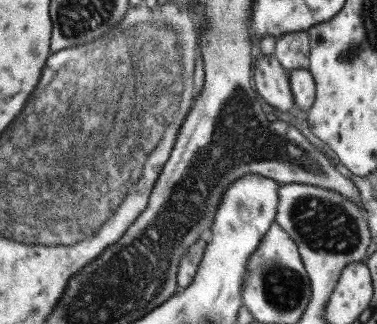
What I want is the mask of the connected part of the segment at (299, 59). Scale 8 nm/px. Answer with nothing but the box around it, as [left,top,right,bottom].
[273,31,309,72]

